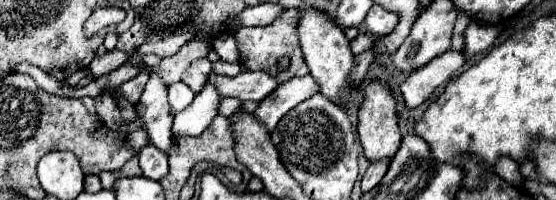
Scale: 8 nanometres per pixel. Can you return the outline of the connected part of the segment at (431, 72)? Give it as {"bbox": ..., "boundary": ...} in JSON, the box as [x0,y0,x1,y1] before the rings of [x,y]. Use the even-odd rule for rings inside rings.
{"bbox":[401,51,465,109],"boundary":[[[447,51],[439,57],[435,57],[433,61],[429,61],[425,67],[413,71],[407,77],[407,81],[401,85],[405,107],[407,109],[419,107],[423,101],[429,99],[429,95],[435,91],[435,87],[445,83],[463,65],[465,65],[465,57],[461,53]]]}

